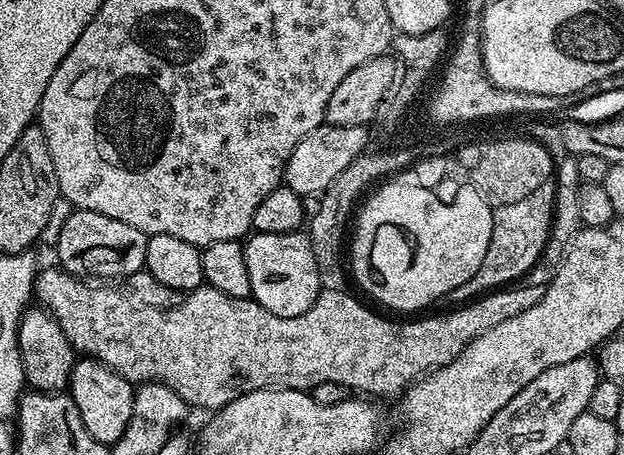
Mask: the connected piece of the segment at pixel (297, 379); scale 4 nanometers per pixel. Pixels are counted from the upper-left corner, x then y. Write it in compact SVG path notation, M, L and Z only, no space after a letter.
M60 267L54 269L42 268L37 275L37 284L35 286L35 297L44 308L48 309L53 317L59 323L59 327L63 327L63 331L67 335L67 339L72 343L74 350L78 354L87 357L96 357L102 361L107 367L111 367L111 371L115 371L119 375L123 375L123 379L134 383L160 383L171 387L171 391L175 391L175 395L179 395L179 399L183 399L194 410L209 409L208 411L216 411L223 408L227 403L231 403L231 399L239 399L239 395L250 393L251 391L259 391L260 389L303 389L312 391L319 383L339 383L346 391L358 389L358 394L368 395L373 399L381 399L377 397L389 397L400 394L409 388L414 381L418 380L422 375L428 374L430 371L450 365L457 356L465 350L465 347L471 344L479 335L483 335L483 331L487 331L491 327L495 327L495 323L503 323L503 319L511 319L511 315L519 315L519 311L527 311L527 307L531 307L535 303L539 303L542 287L531 287L524 283L514 284L512 287L501 287L496 291L498 293L489 293L486 297L481 297L478 301L473 301L470 305L465 305L462 309L453 309L450 313L437 313L434 317L425 317L429 315L421 315L416 319L401 319L405 321L388 321L385 317L380 317L376 313L376 308L368 309L365 305L360 305L355 298L345 289L322 289L318 293L315 303L311 303L309 310L303 315L295 315L294 317L284 317L283 315L271 315L271 311L267 311L249 297L228 297L223 295L223 291L218 289L209 289L209 313L181 313L182 311L174 311L172 313L157 313L159 307L165 307L165 303L169 301L169 288L163 283L159 283L159 279L155 279L147 272L136 273L130 277L118 280L114 289L108 289L105 283L90 283L88 280L75 277L71 273L65 272Z

